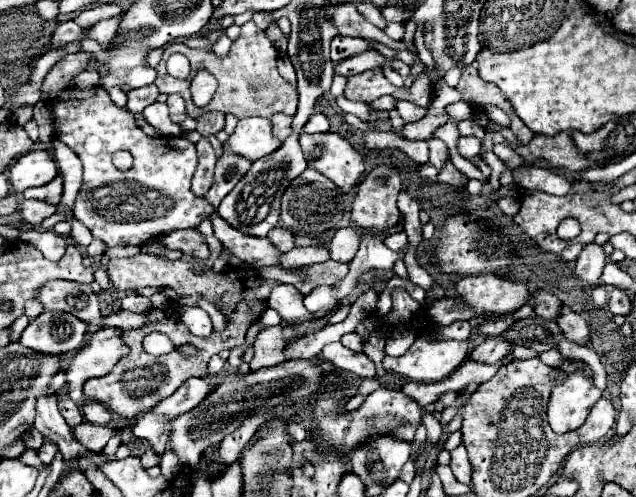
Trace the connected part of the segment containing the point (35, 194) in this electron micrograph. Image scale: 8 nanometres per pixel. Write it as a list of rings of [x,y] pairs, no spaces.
[[[56,176],[52,182],[48,182],[46,186],[38,186],[38,188],[28,188],[28,192],[22,194],[24,198],[36,198],[36,200],[44,200],[50,204],[58,204],[62,198],[62,176]]]

